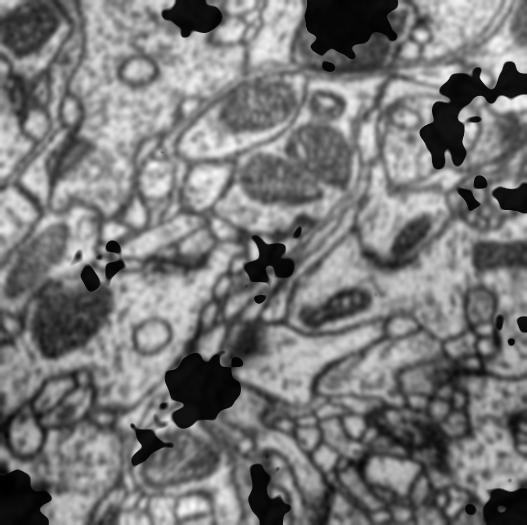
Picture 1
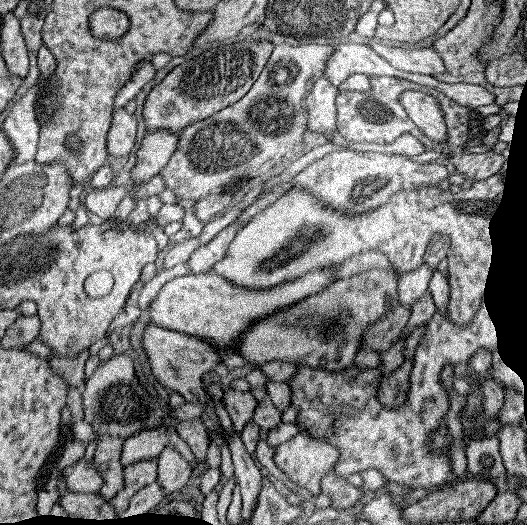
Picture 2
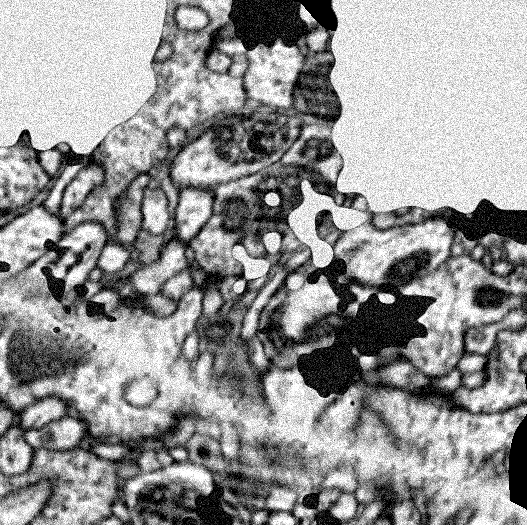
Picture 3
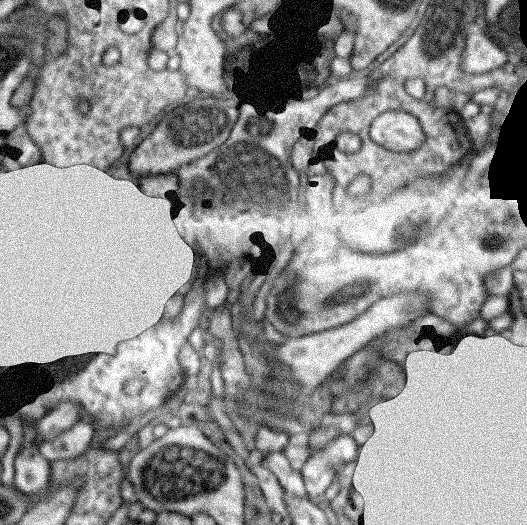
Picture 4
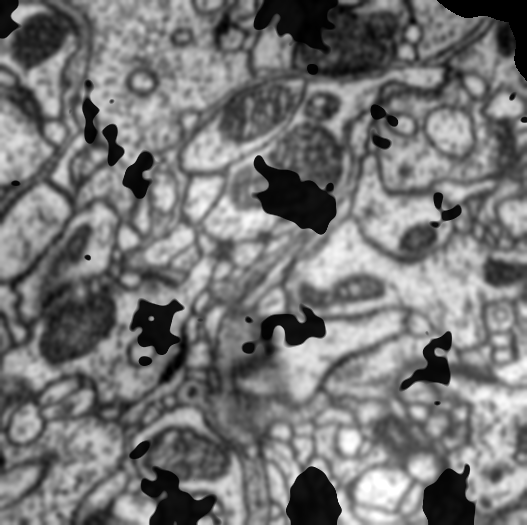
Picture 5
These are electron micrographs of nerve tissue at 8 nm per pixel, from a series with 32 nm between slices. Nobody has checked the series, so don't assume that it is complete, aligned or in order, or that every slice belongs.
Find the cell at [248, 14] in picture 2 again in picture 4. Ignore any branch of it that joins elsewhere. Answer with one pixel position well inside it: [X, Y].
[200, 51]

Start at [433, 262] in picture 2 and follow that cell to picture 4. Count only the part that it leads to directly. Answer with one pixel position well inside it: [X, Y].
[499, 284]

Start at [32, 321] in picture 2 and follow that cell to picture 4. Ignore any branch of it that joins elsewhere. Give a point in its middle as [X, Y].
[74, 442]

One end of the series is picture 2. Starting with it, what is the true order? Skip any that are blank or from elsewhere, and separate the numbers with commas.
2, 1, 5, 3, 4

